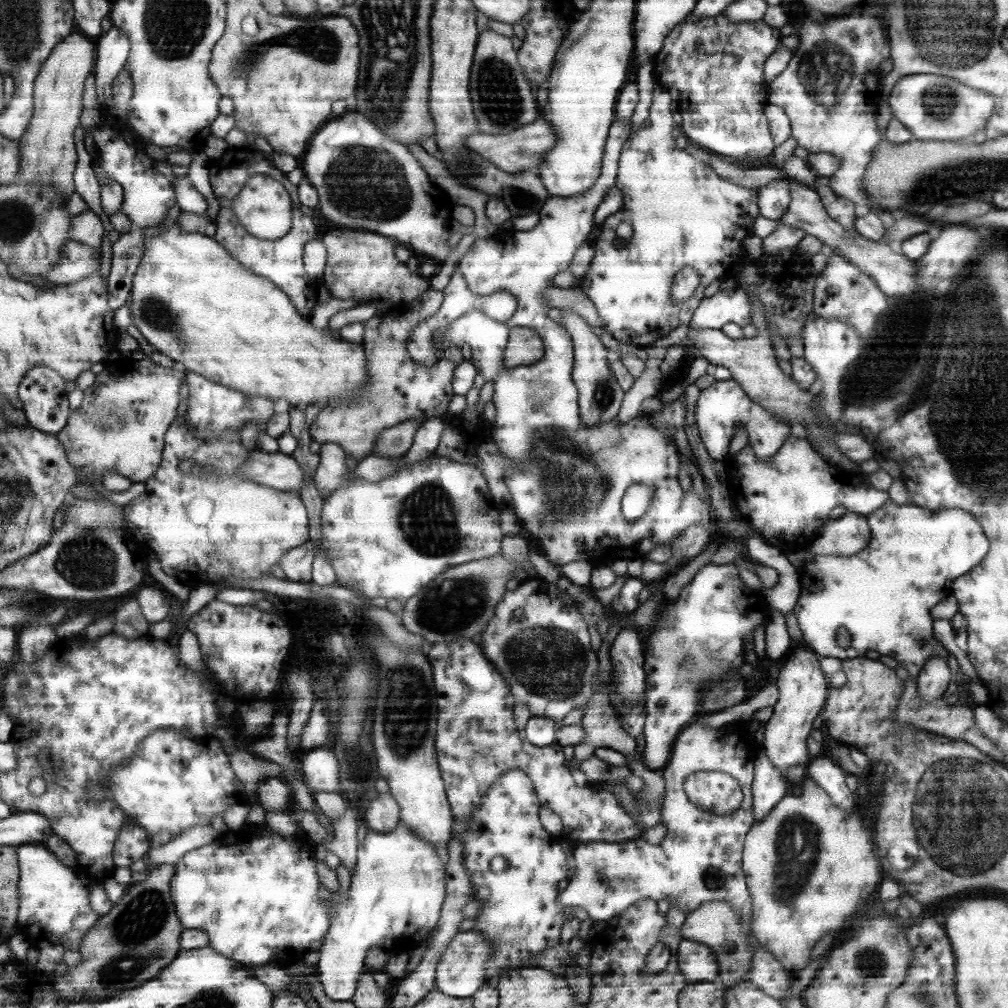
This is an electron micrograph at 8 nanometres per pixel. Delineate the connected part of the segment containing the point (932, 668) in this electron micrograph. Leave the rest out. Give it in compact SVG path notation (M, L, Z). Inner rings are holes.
M931 656L917 676L920 698L930 702L941 697L952 678L948 661L941 656Z

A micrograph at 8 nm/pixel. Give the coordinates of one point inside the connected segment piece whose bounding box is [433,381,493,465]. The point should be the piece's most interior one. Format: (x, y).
(463, 434)

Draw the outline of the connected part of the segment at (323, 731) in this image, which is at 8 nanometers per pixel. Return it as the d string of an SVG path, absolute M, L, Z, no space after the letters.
M316 698L311 716L303 726L300 745L305 753L325 746L328 742L326 737L334 730L334 721L324 715L326 709L328 710L324 703Z

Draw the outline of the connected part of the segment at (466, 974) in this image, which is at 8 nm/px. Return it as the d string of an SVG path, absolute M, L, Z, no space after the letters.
M459 931L452 939L450 946L443 952L436 970L435 985L439 992L457 999L468 999L476 994L485 984L487 978L487 962L493 956L495 948L488 937L478 931Z

